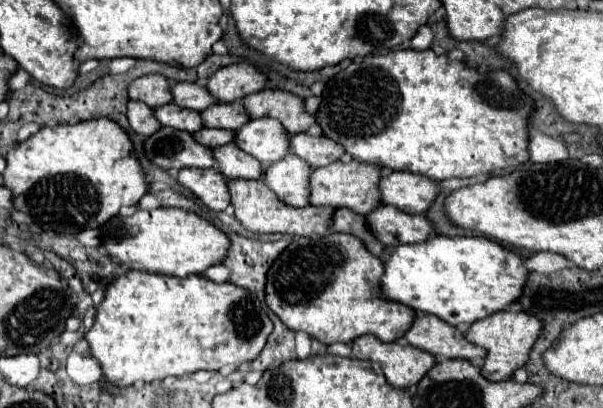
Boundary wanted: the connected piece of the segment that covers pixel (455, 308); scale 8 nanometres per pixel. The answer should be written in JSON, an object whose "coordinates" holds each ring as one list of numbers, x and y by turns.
{"coordinates":[[432,235,424,243,398,245,382,277,382,295,422,313,432,313,450,325,472,325,514,303,526,285,524,259,488,237]]}

